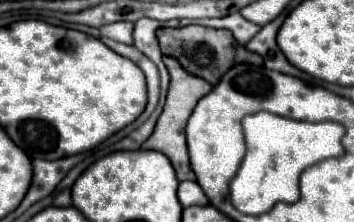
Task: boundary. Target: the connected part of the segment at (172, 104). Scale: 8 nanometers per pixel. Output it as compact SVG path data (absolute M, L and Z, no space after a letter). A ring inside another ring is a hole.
M163 57L163 63L171 75L171 85L169 85L169 93L167 93L167 101L165 101L165 107L163 107L163 113L161 117L157 119L157 125L155 125L155 131L153 135L141 145L141 149L153 149L153 151L161 151L173 165L175 169L175 175L179 181L183 179L195 179L193 171L191 171L191 165L189 165L189 157L187 157L187 145L185 145L185 125L187 125L187 119L191 117L197 101L201 97L205 97L213 87L201 79L201 77L195 77L191 73L187 73L179 63L177 59L173 57Z

